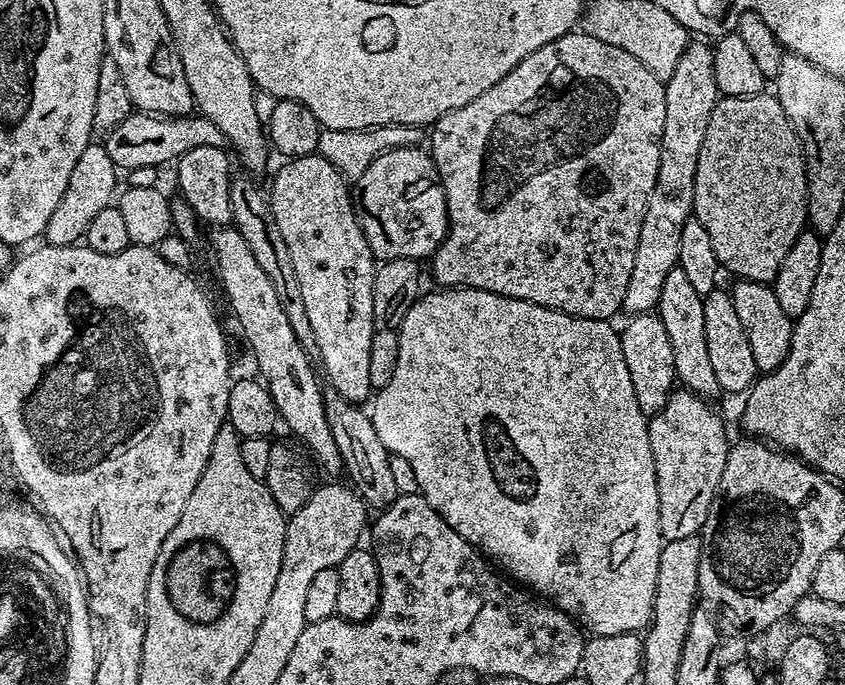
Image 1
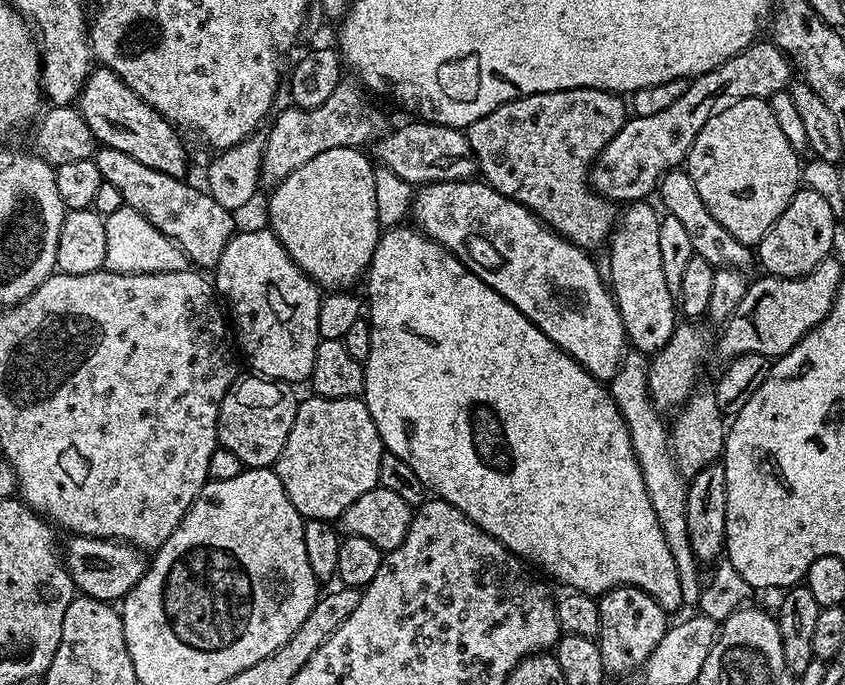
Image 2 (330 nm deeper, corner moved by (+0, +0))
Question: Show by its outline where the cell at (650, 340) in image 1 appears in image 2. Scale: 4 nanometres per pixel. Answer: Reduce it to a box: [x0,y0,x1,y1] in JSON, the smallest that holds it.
[606,202,678,354]

